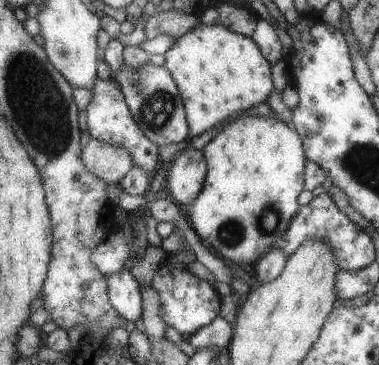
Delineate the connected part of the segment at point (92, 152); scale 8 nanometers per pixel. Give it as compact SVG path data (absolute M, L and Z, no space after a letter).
M93 138L81 148L80 158L90 174L107 185L118 184L133 167L125 148L104 144Z

